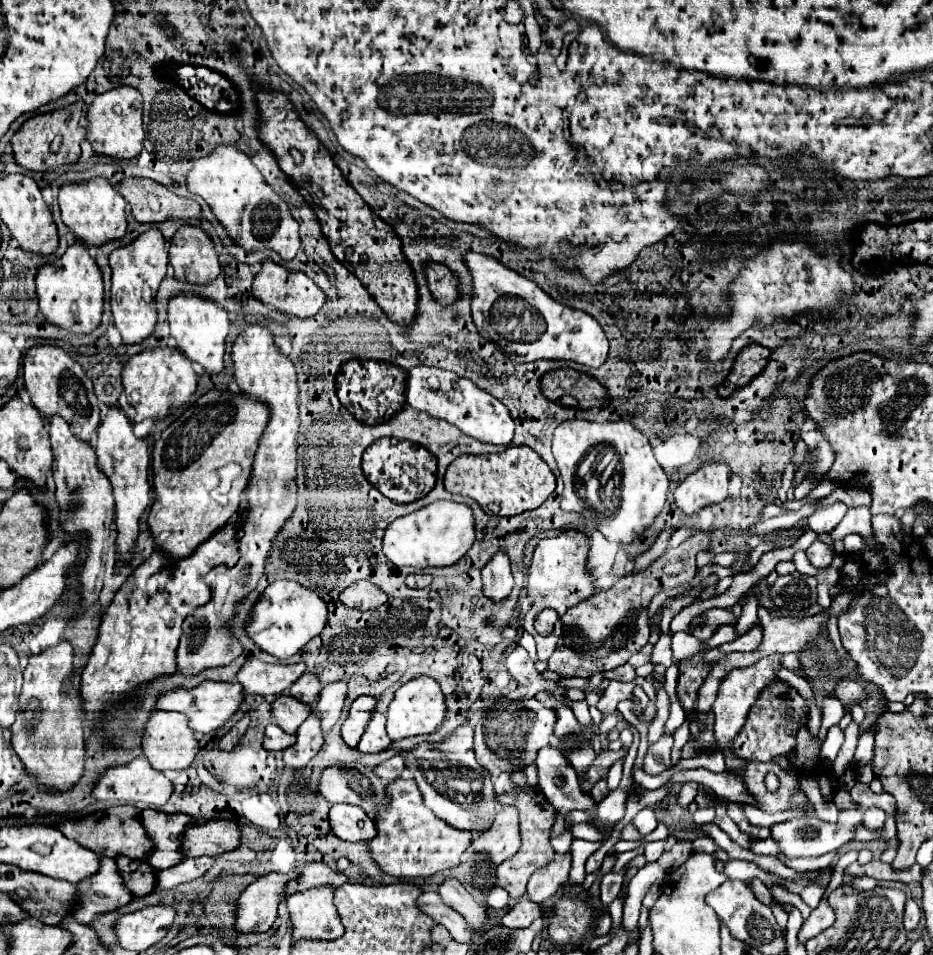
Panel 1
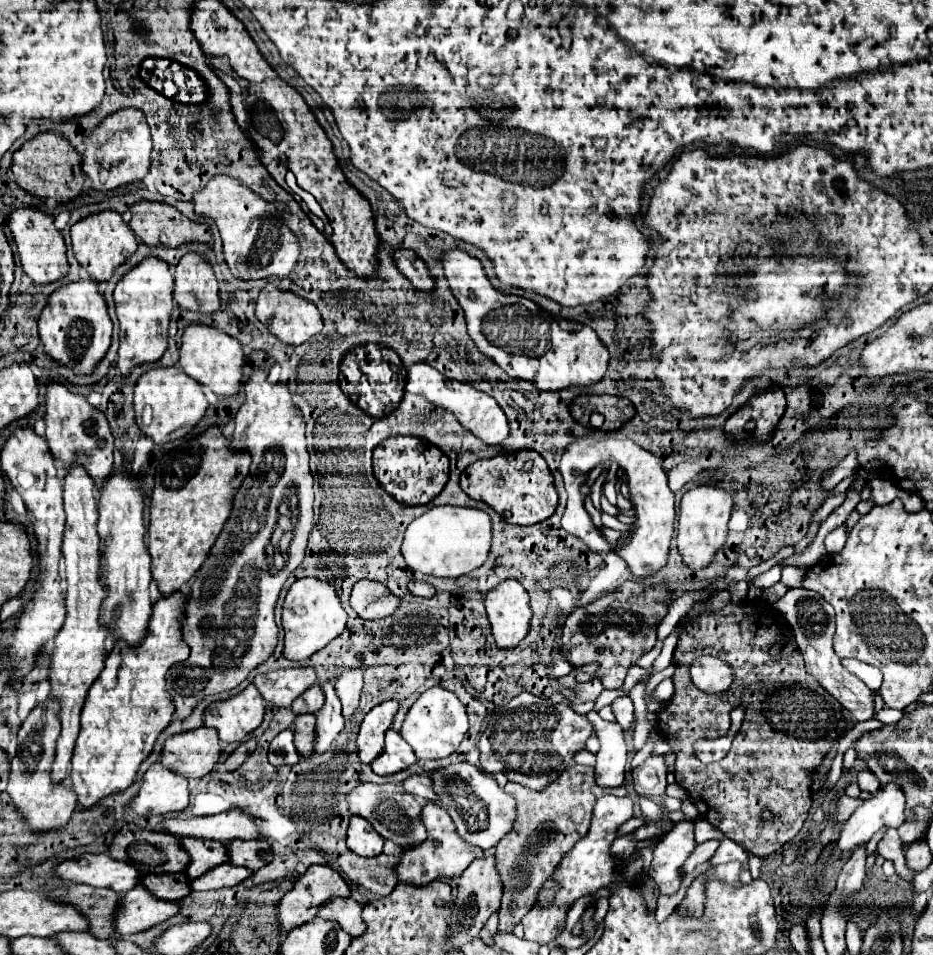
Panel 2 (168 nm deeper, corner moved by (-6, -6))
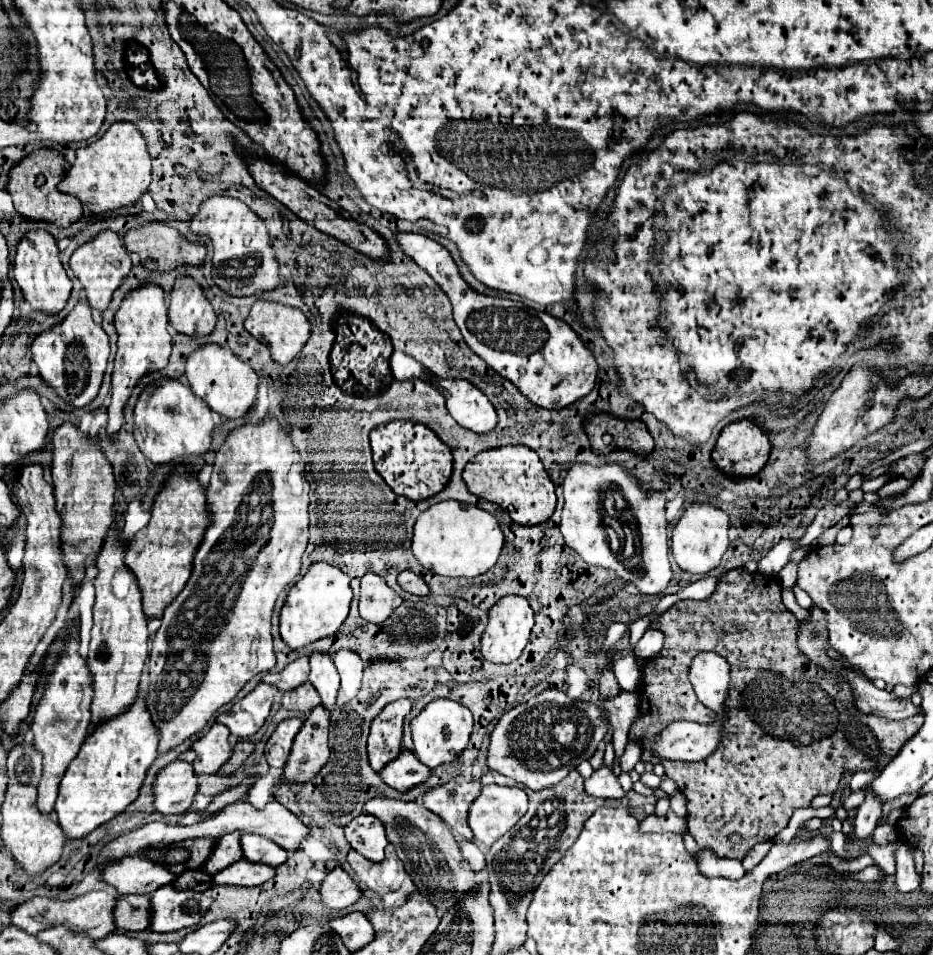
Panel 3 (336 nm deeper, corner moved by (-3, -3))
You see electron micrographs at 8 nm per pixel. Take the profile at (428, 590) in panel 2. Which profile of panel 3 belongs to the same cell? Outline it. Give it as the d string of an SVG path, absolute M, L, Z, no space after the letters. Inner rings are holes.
M401 572L399 574L399 586L405 592L417 594L417 596L427 596L429 594L429 586L425 584L425 580L413 572Z

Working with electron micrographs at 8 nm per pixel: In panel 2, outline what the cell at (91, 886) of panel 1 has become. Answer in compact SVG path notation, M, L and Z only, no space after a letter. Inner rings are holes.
M136 885L128 891L116 911L116 933L130 935L152 929L180 913L178 901L162 901L150 895L144 887Z

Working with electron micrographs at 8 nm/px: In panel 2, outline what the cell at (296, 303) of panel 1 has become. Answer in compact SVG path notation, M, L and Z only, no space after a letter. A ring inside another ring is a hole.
M266 283L266 287L260 291L256 301L256 317L270 329L272 335L276 335L286 345L302 345L318 331L322 331L322 317L314 303L300 299L290 291L278 291L272 283Z

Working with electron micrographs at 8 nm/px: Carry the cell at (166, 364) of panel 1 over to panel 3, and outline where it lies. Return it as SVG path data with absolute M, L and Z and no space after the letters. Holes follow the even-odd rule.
M161 378L155 390L143 390L135 410L135 440L141 452L153 464L179 464L193 454L209 450L211 432L215 428L211 408L193 394L189 384L175 378Z

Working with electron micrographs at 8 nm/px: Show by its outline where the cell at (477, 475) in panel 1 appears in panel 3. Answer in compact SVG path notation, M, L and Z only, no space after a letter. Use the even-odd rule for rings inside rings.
M501 446L477 454L467 462L463 470L467 490L479 498L485 498L511 516L513 522L523 526L541 524L551 518L555 510L555 488L545 472L539 456L529 446Z

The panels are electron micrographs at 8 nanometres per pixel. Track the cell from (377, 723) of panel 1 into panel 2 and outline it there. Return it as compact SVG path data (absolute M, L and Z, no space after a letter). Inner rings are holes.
M390 729L386 733L386 749L372 763L372 771L378 775L394 775L398 771L408 769L414 763L416 763L416 755L412 747L400 737L400 733Z

